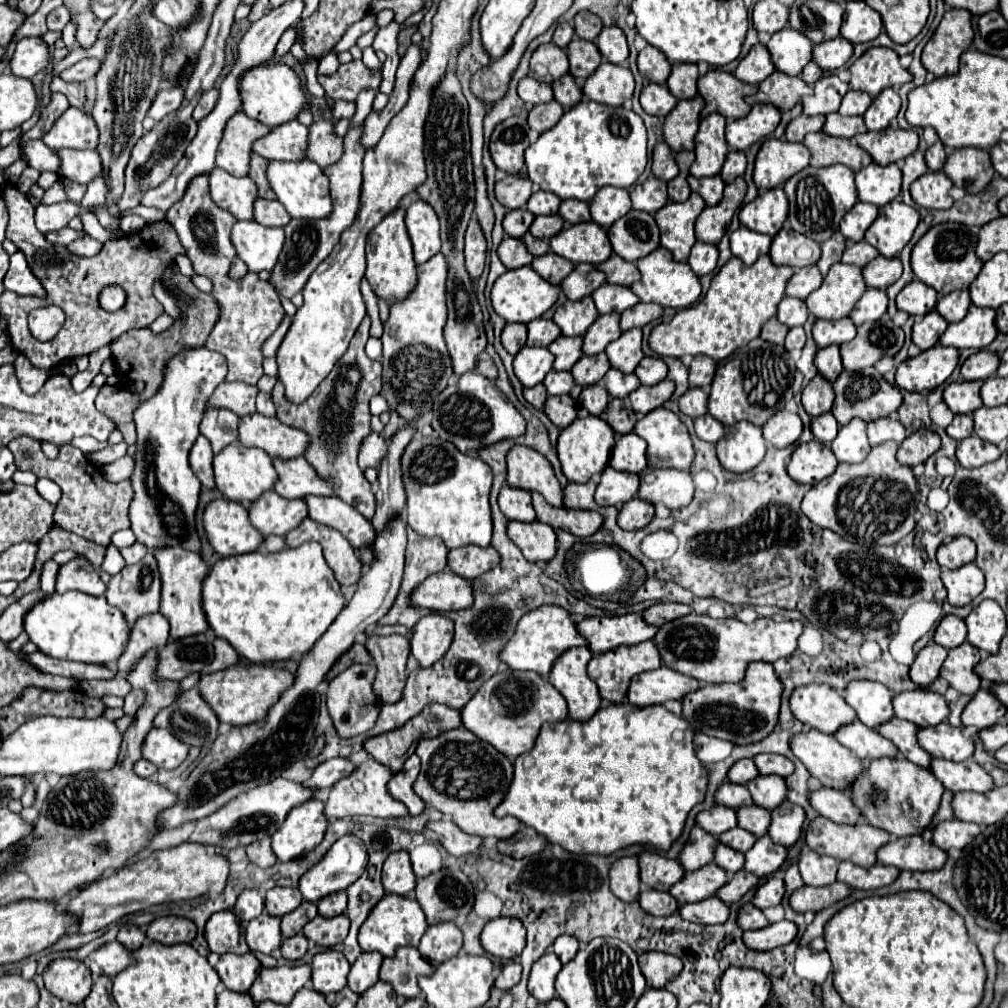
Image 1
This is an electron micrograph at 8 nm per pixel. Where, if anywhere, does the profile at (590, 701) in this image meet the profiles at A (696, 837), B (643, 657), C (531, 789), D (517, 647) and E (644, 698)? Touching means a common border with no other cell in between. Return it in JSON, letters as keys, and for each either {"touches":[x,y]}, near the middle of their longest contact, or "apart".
{"A":"apart","B":{"touches":[592,679]},"C":{"touches":[585,720]},"D":{"touches":[563,653]},"E":"apart"}

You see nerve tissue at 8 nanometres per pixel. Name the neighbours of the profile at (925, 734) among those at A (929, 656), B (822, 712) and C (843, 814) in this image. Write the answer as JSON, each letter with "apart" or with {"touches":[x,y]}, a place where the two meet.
{"A":"apart","B":"apart","C":"apart"}

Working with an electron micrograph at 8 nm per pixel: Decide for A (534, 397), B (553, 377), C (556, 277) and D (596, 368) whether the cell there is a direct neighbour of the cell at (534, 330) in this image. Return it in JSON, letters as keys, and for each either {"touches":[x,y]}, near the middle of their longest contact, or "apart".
{"A":"apart","B":"apart","C":"apart","D":"apart"}

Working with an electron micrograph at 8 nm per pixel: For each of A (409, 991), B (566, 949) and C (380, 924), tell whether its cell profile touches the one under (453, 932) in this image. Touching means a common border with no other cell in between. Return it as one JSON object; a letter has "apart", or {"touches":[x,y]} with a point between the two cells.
{"A":{"touches":[424,956]},"B":"apart","C":{"touches":[422,935]}}

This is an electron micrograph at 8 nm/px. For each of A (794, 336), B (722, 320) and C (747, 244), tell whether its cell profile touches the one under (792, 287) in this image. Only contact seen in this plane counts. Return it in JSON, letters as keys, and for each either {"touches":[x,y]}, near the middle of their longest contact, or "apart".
{"A":"apart","B":{"touches":[787,282]},"C":"apart"}

